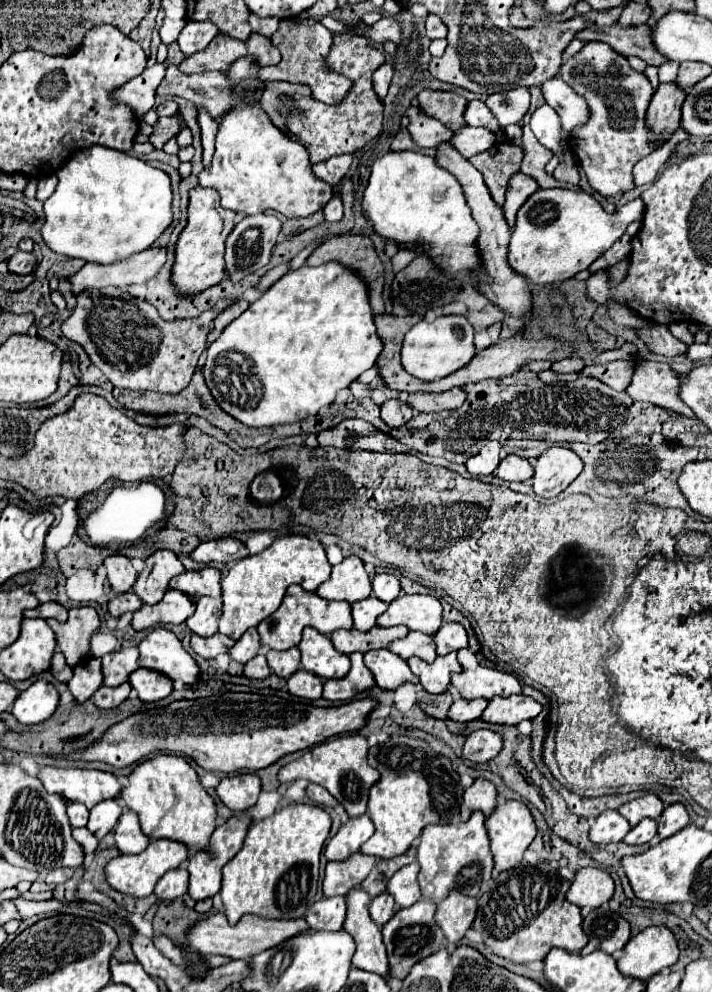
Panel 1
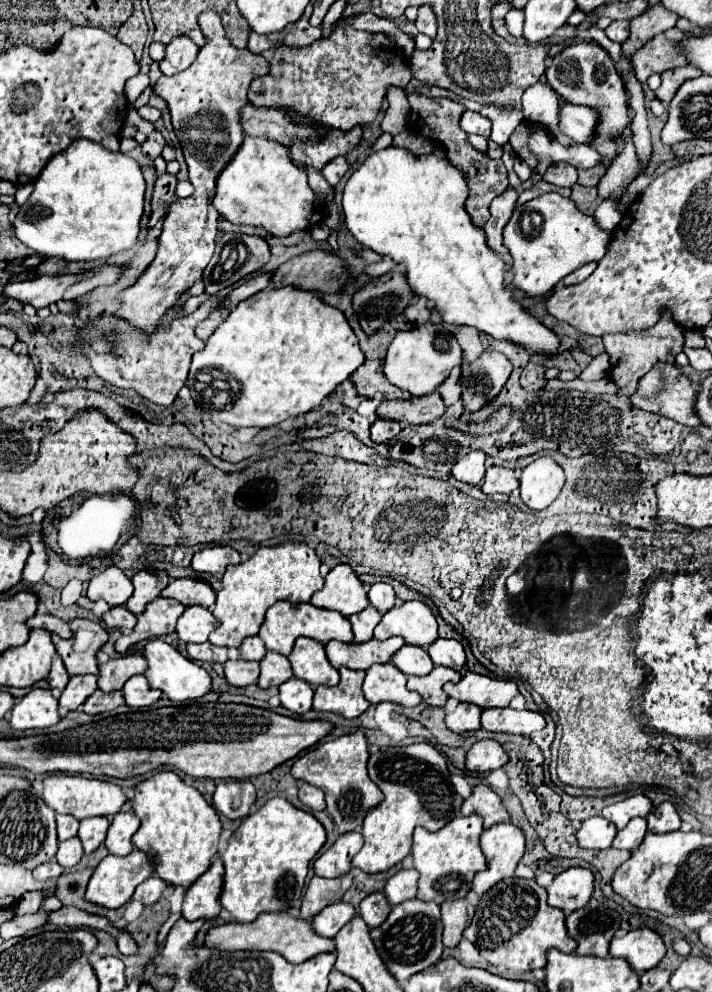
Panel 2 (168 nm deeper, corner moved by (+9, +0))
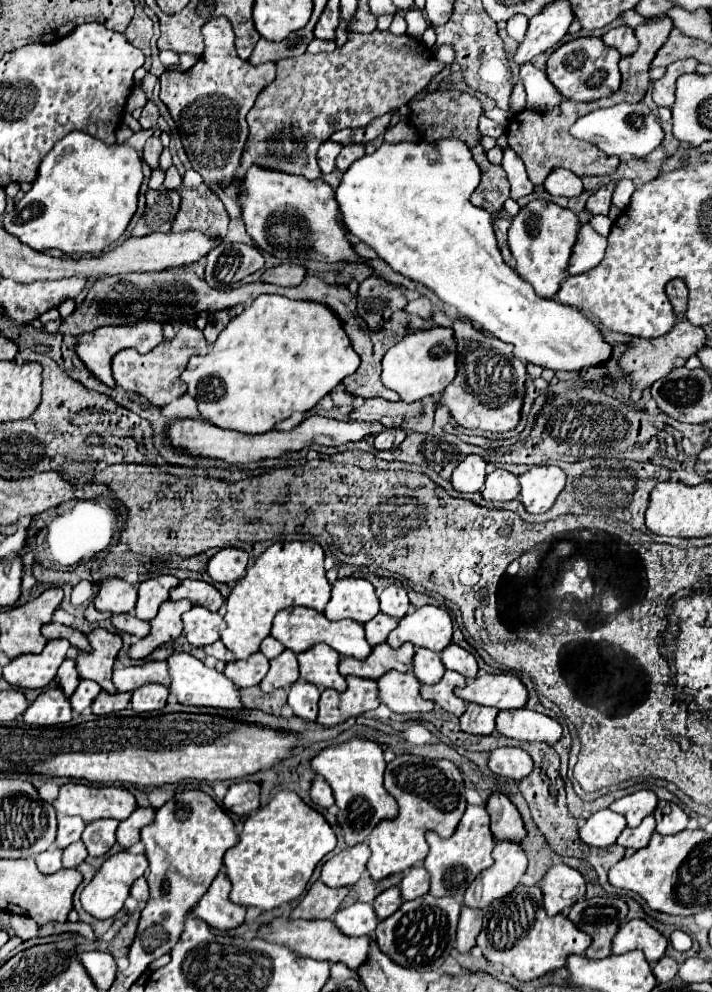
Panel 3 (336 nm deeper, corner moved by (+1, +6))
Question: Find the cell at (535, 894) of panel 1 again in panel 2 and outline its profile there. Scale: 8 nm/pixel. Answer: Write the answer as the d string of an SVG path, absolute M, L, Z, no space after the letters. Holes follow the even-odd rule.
M513 876L497 882L481 896L473 922L465 928L463 936L479 948L489 964L507 966L515 972L543 968L549 948L561 952L573 952L577 948L577 942L567 934L563 910L547 904L547 890L535 878L523 880Z

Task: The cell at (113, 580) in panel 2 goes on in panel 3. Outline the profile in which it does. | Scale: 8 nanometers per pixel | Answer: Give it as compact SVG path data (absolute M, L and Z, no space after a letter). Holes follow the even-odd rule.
M109 578L101 582L101 590L95 598L95 608L99 612L111 612L111 614L125 614L135 608L137 602L137 588L127 584L121 578Z

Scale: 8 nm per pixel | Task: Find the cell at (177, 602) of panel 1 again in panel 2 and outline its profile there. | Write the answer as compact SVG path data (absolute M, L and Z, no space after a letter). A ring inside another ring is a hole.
M159 596L145 608L145 612L141 612L141 616L137 616L137 626L133 628L133 632L127 636L121 636L115 642L117 652L125 652L131 644L137 644L141 640L151 640L173 632L183 610L185 606L181 602Z

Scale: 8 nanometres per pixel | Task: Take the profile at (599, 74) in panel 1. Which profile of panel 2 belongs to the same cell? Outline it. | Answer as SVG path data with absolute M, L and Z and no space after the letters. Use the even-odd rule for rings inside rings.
M579 42L567 46L563 52L559 52L551 66L545 72L551 88L571 104L583 104L593 108L599 114L599 124L593 140L593 148L601 154L601 164L605 168L611 166L611 160L619 154L619 144L623 142L623 132L631 124L629 118L629 94L625 90L625 82L615 70L615 64L611 56L595 42Z

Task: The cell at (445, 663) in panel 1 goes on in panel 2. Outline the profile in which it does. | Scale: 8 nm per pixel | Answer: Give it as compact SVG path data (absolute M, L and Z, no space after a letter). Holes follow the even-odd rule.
M435 666L427 676L409 676L407 688L421 694L423 702L431 706L443 706L447 700L447 694L443 692L445 682L457 682L461 678L459 672L455 672L449 666Z

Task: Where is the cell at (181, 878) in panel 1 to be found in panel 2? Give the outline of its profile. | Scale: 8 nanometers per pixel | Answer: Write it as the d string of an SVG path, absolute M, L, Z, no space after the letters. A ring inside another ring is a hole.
M151 876L151 878L147 878L145 882L141 882L137 886L137 890L133 894L133 900L143 902L145 906L155 904L161 898L161 894L163 894L165 888L169 888L169 884L165 880L161 880L159 876Z

